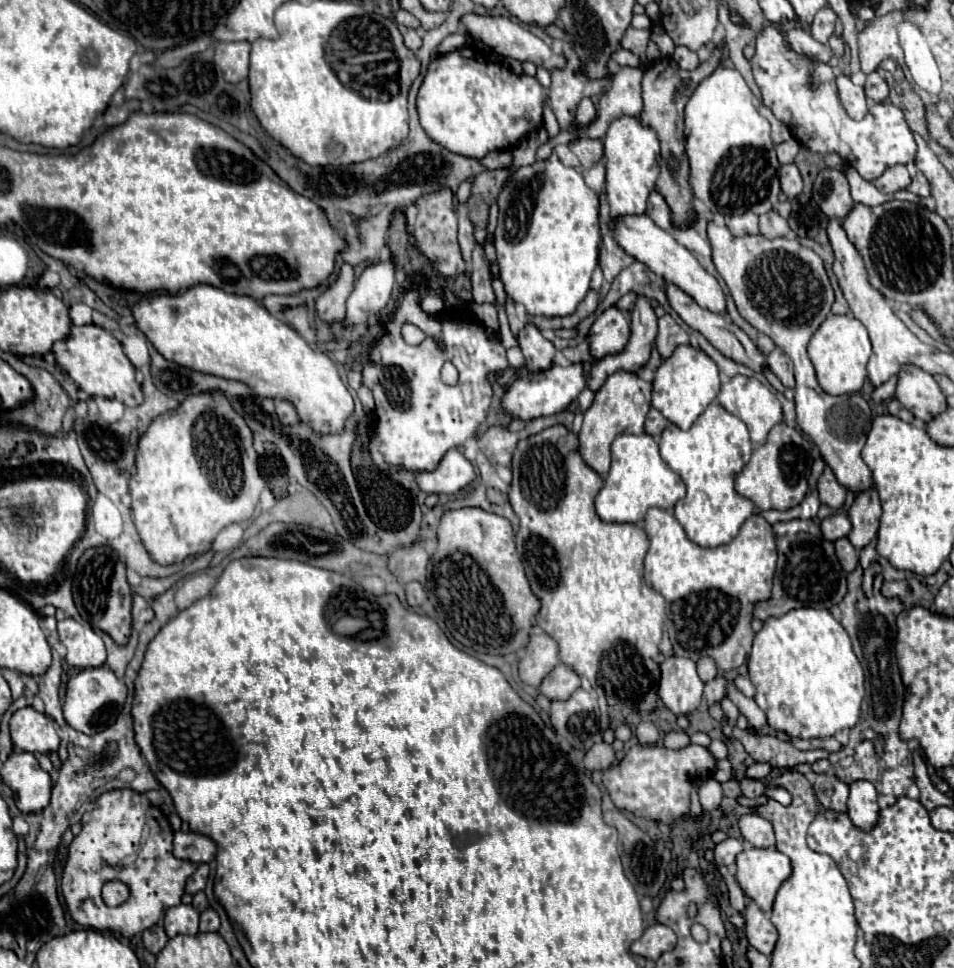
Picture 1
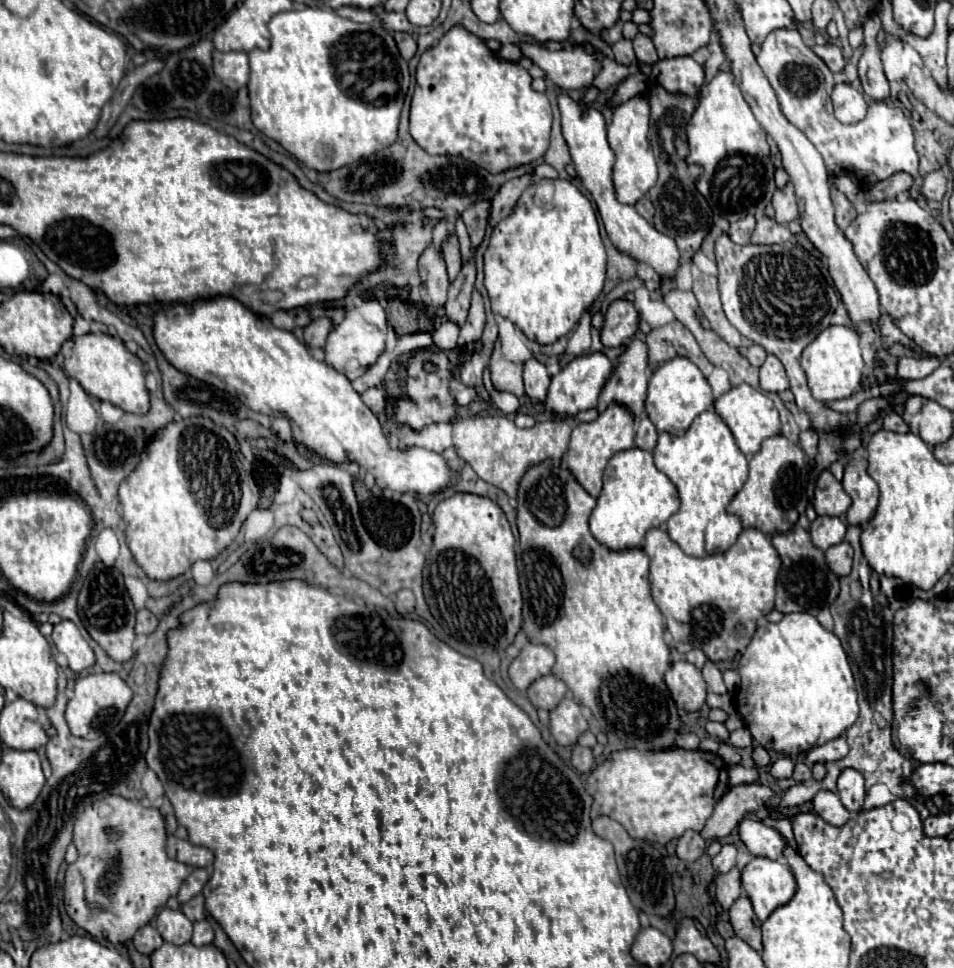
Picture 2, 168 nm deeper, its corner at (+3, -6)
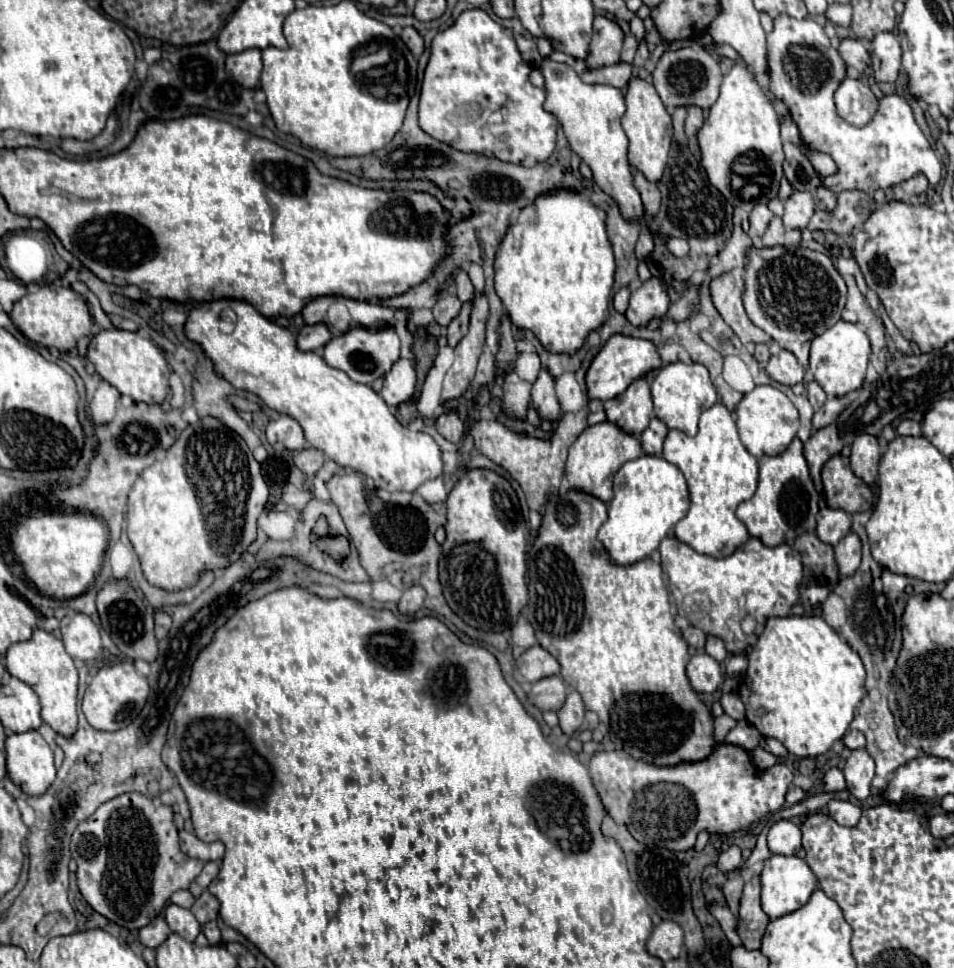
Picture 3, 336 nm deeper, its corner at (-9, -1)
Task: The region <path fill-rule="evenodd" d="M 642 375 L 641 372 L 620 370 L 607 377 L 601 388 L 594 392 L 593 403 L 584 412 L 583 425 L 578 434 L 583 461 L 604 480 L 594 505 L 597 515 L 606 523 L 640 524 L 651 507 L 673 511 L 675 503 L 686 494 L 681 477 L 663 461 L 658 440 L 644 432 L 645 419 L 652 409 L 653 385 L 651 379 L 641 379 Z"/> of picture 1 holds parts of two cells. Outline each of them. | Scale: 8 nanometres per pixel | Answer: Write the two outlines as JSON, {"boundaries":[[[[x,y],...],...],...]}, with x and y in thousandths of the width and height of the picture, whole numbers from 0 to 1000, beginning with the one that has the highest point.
{"boundaries":[[[[650,382],[636,389],[630,401],[623,405],[622,416],[612,426],[611,439],[607,445],[607,467],[611,476],[633,495],[640,480],[640,460],[652,447],[670,449],[683,423],[684,398],[682,392],[672,392],[674,385]]],[[[652,447],[643,455],[639,464],[639,486],[623,519],[625,530],[631,538],[671,541],[682,524],[705,528],[708,520],[718,513],[718,499],[695,476],[690,455],[679,447]]]]}

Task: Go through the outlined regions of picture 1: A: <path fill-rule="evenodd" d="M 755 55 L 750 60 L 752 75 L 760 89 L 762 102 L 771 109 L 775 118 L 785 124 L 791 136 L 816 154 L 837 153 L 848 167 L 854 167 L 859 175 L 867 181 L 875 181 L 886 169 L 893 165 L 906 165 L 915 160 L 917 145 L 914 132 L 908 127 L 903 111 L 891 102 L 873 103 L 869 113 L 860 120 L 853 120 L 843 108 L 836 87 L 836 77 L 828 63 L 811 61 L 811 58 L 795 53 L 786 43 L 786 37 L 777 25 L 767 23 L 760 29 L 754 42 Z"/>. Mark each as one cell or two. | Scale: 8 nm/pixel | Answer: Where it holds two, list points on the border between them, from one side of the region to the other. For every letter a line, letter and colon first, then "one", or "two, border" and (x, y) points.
A: one

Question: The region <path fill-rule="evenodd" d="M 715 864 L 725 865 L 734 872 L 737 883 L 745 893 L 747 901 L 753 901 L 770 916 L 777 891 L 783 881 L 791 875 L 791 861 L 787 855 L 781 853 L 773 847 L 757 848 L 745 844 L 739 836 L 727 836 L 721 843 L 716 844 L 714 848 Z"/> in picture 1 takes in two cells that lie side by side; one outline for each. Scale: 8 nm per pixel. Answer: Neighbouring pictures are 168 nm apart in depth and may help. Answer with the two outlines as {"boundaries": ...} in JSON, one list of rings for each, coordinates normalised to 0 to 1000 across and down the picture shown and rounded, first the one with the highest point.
{"boundaries":[[[[762,864],[748,876],[749,893],[760,894],[762,897],[770,898],[771,885],[779,879],[781,870],[775,864]]],[[[781,873],[779,879],[771,885],[771,895],[768,898],[769,906],[773,912],[777,915],[777,919],[781,923],[783,931],[789,931],[807,946],[814,920],[821,910],[829,904],[829,889],[825,883],[819,881],[810,875],[794,876],[786,873]]]]}

